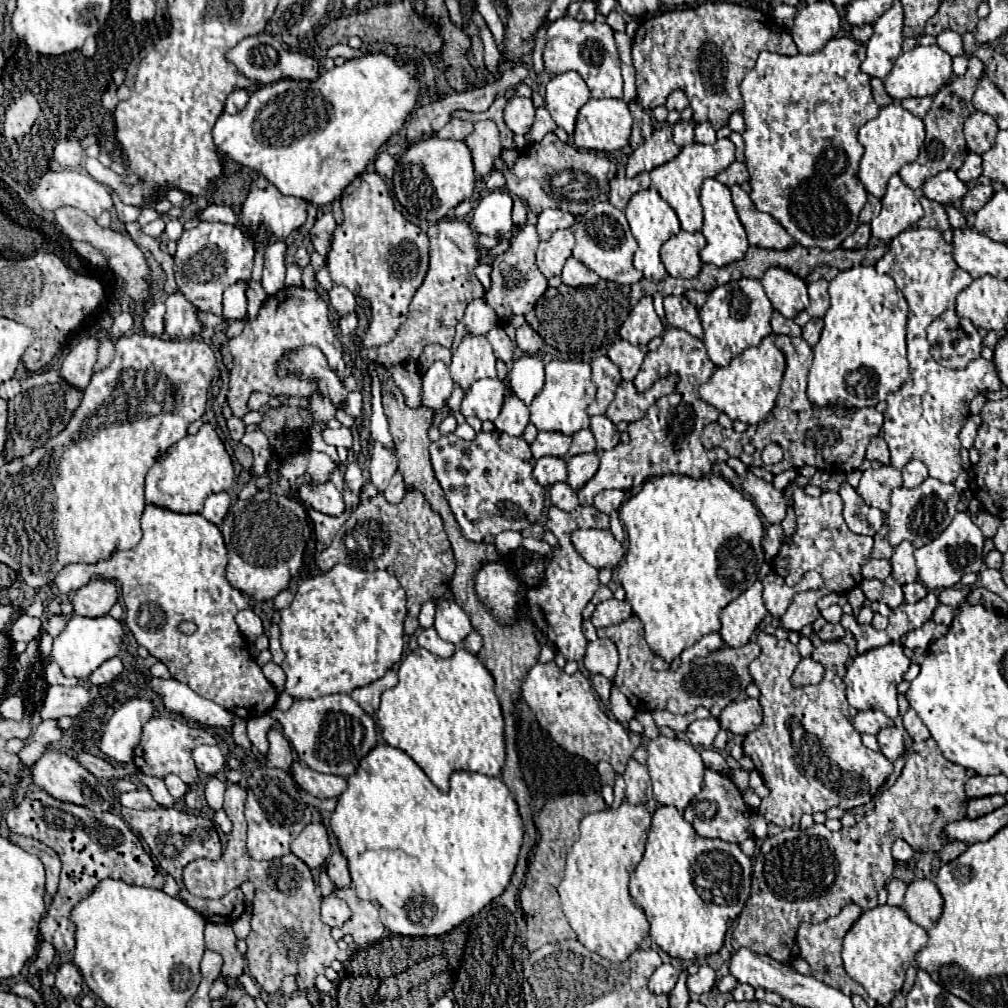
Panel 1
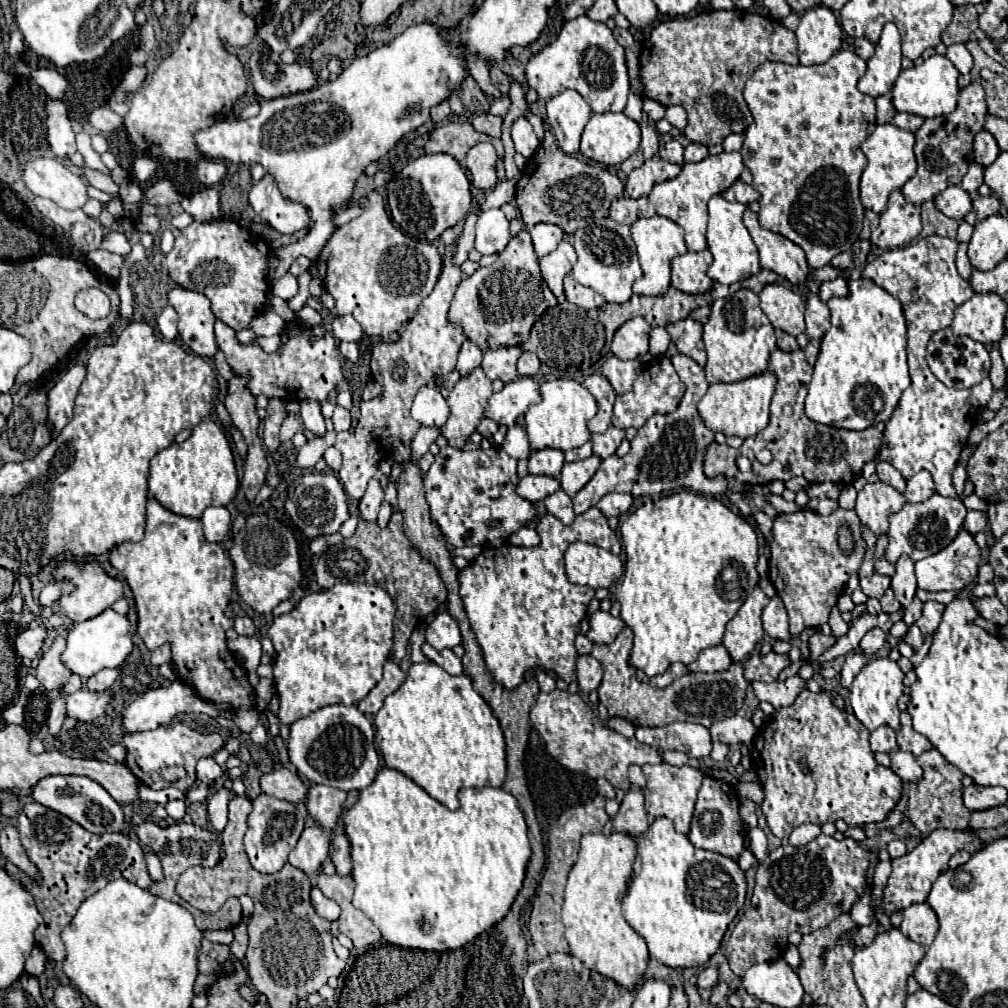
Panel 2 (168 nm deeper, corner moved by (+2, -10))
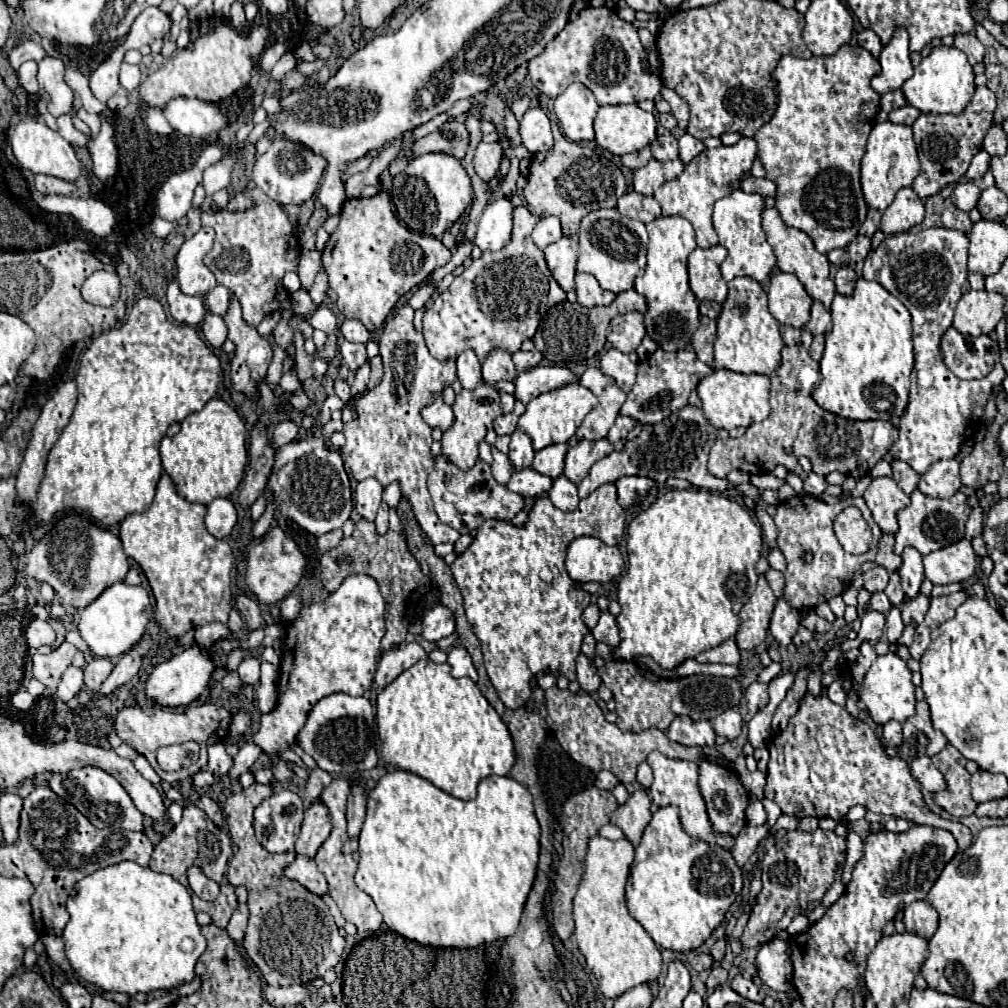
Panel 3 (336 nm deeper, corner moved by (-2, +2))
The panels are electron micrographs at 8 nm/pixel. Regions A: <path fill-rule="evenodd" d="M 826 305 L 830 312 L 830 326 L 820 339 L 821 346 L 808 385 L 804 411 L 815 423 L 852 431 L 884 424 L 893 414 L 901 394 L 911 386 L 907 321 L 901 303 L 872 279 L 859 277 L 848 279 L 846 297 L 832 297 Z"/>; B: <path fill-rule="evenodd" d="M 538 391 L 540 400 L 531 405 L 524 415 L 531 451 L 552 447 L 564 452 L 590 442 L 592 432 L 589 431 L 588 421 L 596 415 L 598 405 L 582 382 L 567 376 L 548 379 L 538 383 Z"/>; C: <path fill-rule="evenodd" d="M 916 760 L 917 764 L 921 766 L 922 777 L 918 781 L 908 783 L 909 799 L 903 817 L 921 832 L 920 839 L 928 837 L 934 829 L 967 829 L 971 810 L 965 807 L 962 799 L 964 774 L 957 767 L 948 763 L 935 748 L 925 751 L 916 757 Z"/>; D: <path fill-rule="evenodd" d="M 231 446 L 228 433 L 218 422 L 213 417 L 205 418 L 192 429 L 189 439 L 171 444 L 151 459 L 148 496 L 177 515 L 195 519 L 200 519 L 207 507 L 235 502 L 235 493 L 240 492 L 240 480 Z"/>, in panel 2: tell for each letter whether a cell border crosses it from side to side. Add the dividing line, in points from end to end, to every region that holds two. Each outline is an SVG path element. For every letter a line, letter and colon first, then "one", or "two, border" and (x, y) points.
A: one
B: one
C: one
D: one

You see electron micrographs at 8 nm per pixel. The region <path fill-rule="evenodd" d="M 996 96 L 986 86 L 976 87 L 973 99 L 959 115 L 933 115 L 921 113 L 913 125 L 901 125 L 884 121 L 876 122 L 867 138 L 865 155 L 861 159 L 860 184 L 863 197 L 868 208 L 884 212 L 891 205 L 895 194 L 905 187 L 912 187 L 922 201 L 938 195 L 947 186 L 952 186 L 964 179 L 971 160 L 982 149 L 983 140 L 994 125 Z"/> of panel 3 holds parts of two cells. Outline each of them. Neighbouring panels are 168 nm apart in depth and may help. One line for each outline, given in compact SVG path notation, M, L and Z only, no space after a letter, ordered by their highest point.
M977 86L973 99L959 115L921 113L913 122L910 127L918 149L920 172L913 180L912 188L922 201L964 179L971 160L981 151L984 137L994 125L995 108L995 93L986 86Z
M891 121L876 122L867 138L865 155L860 166L860 184L868 208L884 212L900 189L912 187L919 172L920 159L911 127Z

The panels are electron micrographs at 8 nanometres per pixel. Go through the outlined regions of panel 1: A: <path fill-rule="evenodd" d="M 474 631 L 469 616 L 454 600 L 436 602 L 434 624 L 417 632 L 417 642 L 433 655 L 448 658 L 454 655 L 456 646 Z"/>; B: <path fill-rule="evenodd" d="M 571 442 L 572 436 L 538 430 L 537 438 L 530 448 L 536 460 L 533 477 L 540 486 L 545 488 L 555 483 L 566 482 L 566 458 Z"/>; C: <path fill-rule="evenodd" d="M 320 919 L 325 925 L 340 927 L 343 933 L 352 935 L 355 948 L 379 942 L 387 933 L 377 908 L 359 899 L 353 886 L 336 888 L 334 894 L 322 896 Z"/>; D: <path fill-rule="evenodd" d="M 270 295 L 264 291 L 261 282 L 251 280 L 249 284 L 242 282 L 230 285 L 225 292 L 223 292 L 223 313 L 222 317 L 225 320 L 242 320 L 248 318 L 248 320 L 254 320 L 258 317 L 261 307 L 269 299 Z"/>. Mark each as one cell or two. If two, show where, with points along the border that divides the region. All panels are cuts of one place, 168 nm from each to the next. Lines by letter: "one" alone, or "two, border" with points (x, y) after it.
A: two, border (432, 626), (442, 638), (450, 641), (455, 646)
B: two, border (565, 458), (545, 455), (536, 460)
C: two, border (333, 894), (336, 894), (350, 911), (349, 916), (340, 928)
D: two, border (248, 284), (244, 292), (247, 304), (247, 317)

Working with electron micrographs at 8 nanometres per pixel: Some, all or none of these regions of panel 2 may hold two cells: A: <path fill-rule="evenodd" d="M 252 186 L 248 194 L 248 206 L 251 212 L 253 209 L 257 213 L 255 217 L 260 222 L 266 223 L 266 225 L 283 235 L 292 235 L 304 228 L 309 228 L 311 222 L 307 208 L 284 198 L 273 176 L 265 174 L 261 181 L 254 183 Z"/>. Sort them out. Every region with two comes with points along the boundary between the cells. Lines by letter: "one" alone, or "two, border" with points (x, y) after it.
A: one

